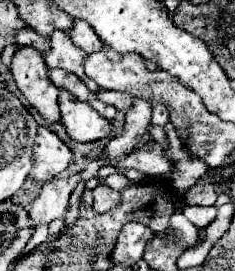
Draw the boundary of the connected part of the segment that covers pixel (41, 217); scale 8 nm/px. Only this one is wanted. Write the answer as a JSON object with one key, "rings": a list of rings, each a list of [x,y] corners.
{"rings":[[[92,161],[89,165],[92,165],[91,171],[84,170],[73,177],[65,177],[65,179],[53,179],[41,187],[39,195],[29,205],[29,215],[33,219],[31,227],[35,227],[37,223],[49,223],[53,219],[61,217],[67,209],[69,195],[73,193],[77,183],[81,180],[87,181],[91,177],[98,178],[101,166],[96,161]]]}

